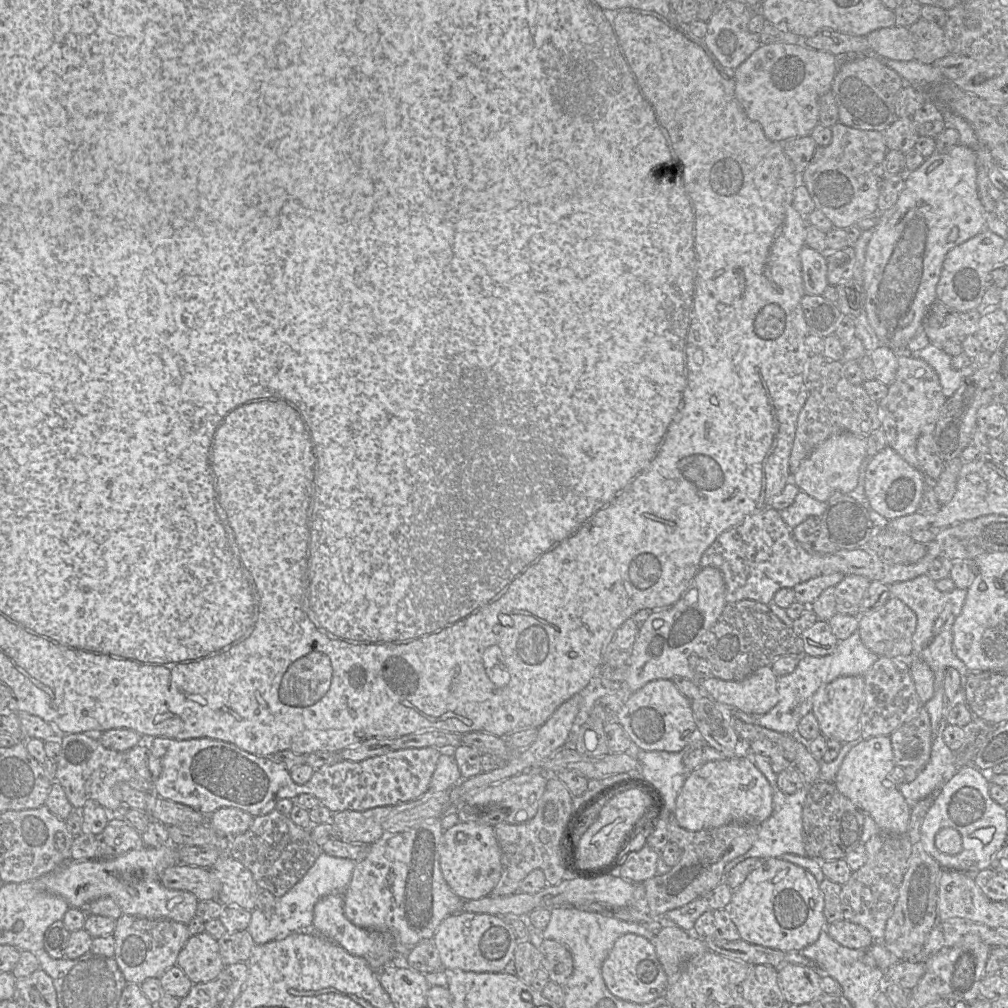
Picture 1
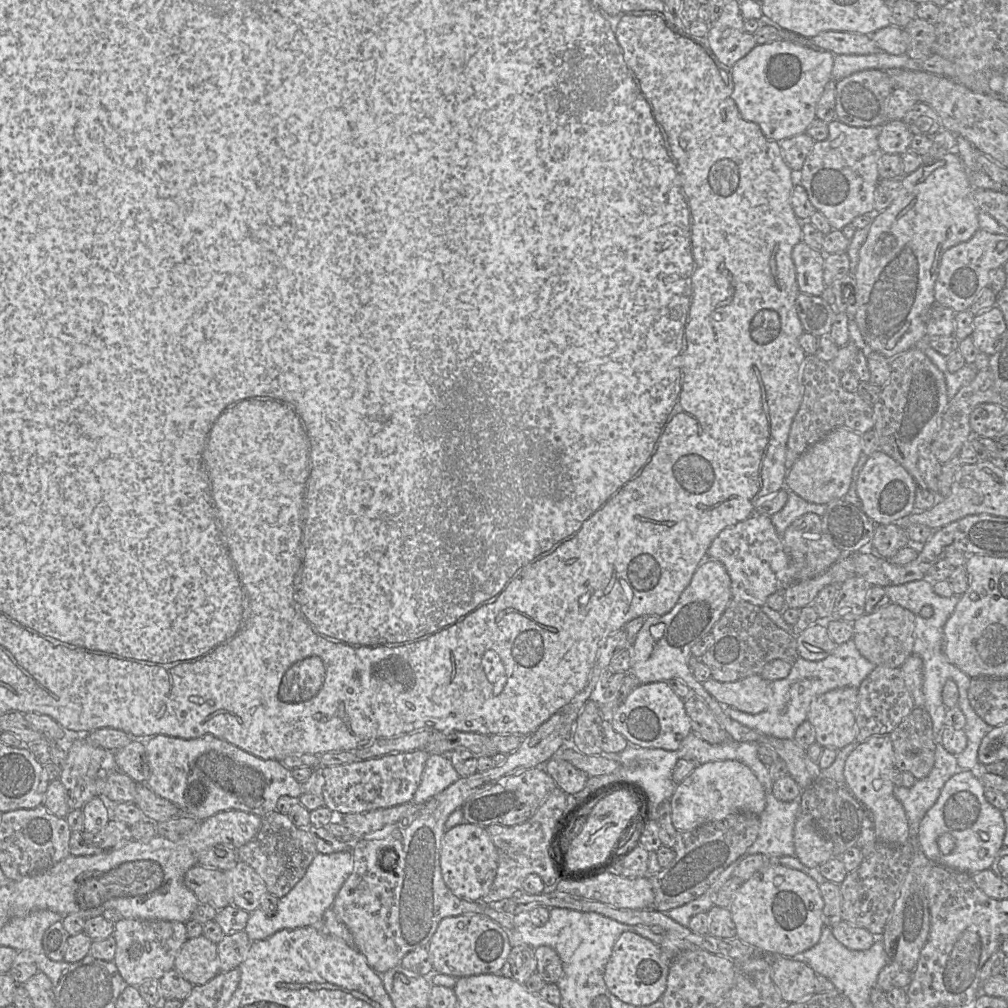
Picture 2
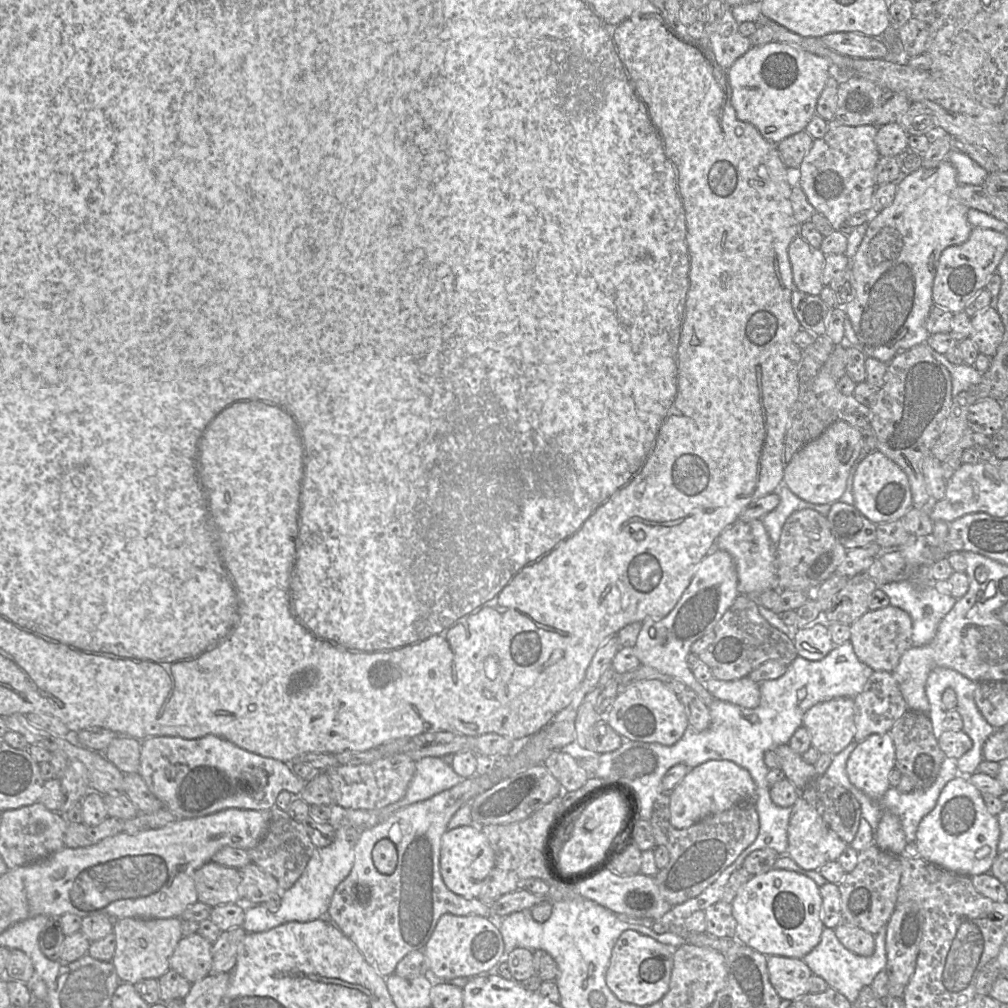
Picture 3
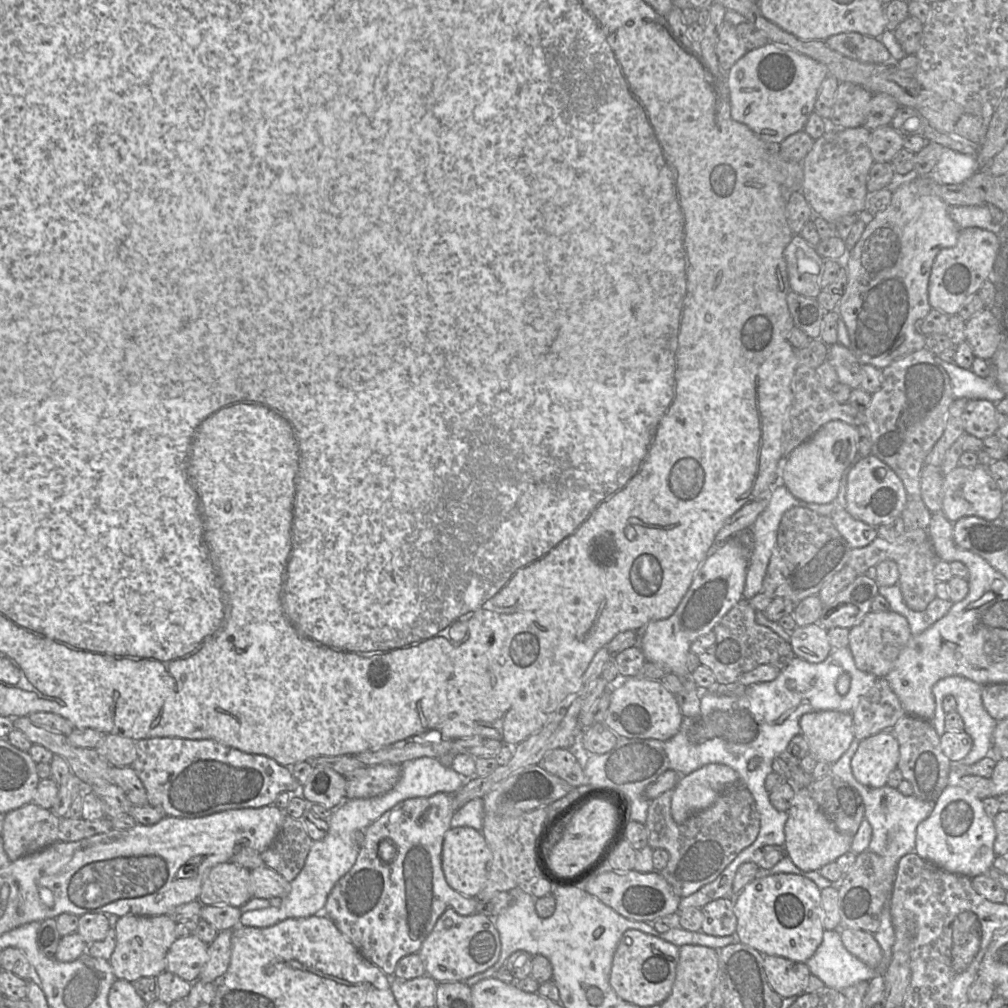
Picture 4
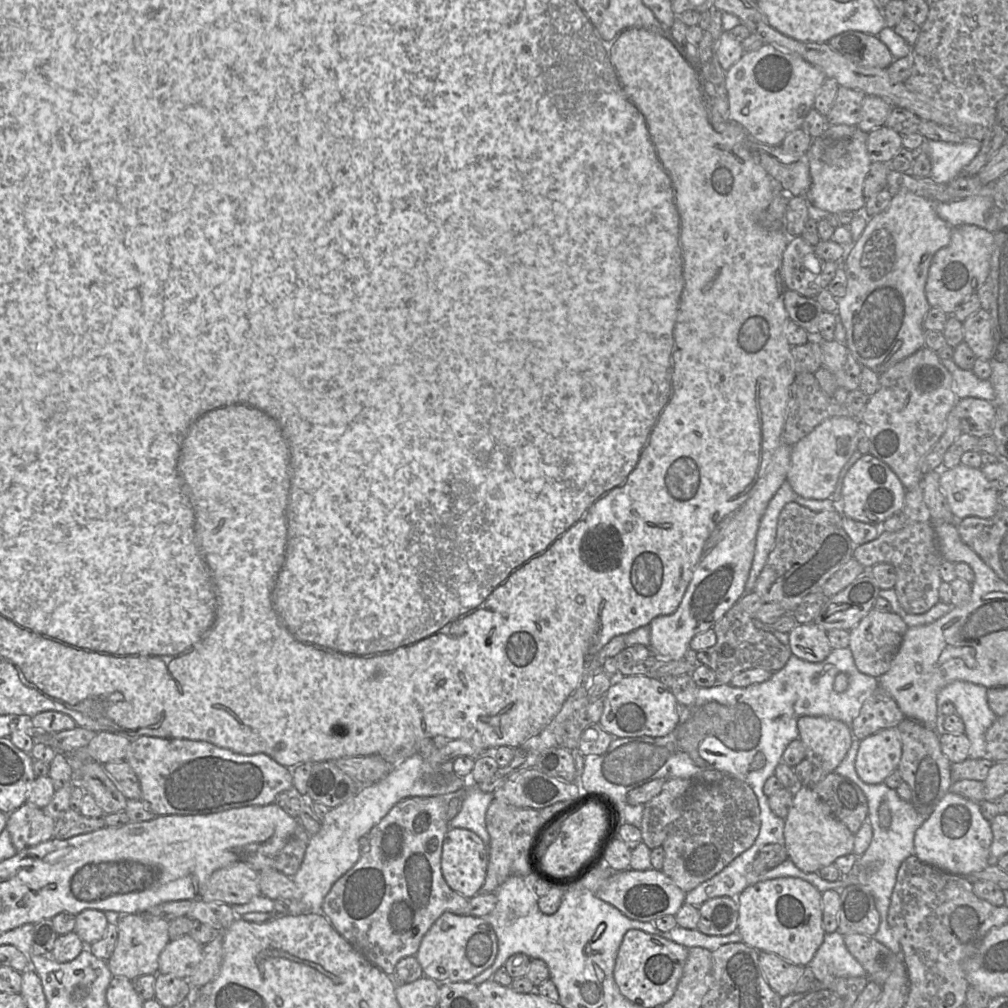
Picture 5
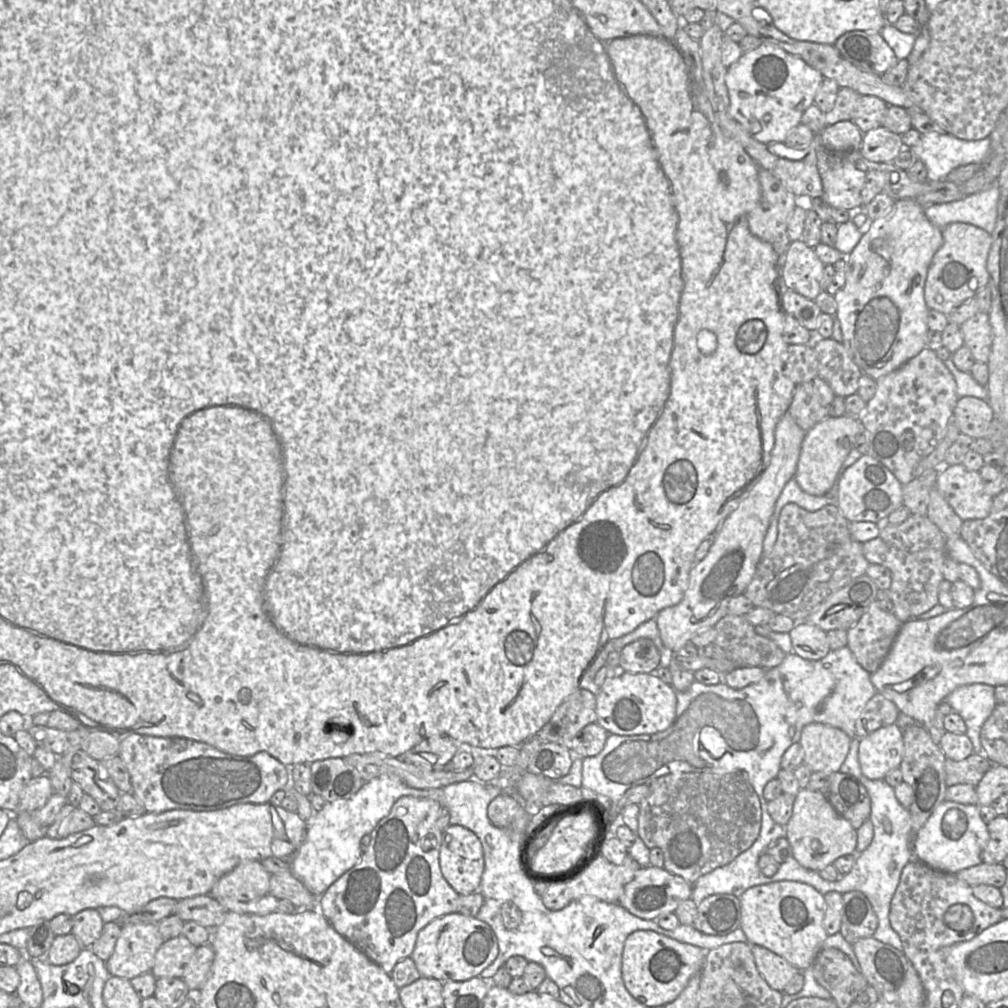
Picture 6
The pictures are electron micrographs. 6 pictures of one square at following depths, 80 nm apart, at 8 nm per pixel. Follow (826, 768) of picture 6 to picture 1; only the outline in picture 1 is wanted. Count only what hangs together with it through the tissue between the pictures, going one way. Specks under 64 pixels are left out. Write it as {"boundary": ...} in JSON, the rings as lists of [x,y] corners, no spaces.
{"boundary":[[[842,676],[822,685],[813,696],[812,713],[827,739],[847,743],[861,739],[860,714],[864,704],[864,677]]]}

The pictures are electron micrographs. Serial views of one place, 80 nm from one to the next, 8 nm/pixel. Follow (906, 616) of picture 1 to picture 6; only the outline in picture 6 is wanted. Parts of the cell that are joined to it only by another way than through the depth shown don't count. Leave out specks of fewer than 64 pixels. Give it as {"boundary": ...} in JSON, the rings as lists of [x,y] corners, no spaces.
{"boundary":[[[872,601],[862,617],[846,630],[847,647],[869,673],[881,666],[903,624],[893,613],[883,611],[879,601]]]}

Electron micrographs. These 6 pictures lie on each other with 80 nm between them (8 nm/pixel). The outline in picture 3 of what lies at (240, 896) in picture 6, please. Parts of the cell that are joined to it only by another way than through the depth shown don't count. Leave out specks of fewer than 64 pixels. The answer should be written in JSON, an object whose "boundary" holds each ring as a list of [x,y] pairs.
{"boundary":[[[209,862],[194,873],[194,884],[199,902],[214,908],[240,902],[239,870]]]}

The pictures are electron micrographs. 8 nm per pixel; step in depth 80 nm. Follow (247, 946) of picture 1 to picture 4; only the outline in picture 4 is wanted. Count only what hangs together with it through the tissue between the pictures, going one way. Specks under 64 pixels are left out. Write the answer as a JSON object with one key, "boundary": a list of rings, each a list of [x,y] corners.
{"boundary":[[[233,929],[218,932],[214,941],[208,946],[208,961],[203,967],[199,981],[204,983],[218,982],[226,973],[232,951]]]}

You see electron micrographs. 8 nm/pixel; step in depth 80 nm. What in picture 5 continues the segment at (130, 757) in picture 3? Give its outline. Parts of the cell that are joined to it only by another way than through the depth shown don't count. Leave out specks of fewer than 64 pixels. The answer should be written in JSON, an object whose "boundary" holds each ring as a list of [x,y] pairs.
{"boundary":[[[98,732],[86,746],[91,760],[102,765],[126,759],[131,740],[110,732]]]}

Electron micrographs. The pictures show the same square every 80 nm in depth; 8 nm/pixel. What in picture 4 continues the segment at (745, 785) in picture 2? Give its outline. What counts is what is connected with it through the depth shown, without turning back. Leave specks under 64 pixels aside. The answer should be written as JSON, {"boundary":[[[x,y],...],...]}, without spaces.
{"boundary":[[[707,764],[686,776],[680,776],[671,799],[673,820],[678,824],[684,823],[694,814],[710,807],[727,787],[738,782],[738,774],[724,764]]]}

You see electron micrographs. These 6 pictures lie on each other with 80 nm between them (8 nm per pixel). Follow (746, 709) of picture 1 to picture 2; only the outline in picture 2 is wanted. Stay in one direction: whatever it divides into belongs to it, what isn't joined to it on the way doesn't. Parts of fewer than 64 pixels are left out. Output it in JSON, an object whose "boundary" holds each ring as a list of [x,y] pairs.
{"boundary":[[[760,674],[735,682],[719,682],[711,677],[702,685],[724,707],[733,707],[749,714],[763,712],[771,700],[770,682]]]}

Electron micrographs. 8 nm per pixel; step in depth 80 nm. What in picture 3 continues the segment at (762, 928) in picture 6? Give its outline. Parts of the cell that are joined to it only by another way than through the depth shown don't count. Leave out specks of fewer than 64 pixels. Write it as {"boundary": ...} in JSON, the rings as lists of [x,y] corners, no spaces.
{"boundary":[[[782,869],[751,876],[739,889],[731,903],[732,915],[736,921],[736,939],[765,956],[782,956],[802,959],[820,942],[824,925],[822,923],[822,898],[819,886],[809,877]]]}

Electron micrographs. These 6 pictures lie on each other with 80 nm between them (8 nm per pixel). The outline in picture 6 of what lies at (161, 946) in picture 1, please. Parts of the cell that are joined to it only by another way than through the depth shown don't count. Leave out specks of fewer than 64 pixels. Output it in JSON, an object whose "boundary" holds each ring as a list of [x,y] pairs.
{"boundary":[[[157,923],[123,924],[114,952],[105,962],[106,968],[112,976],[131,980],[144,973],[151,972],[157,950],[163,944]]]}

